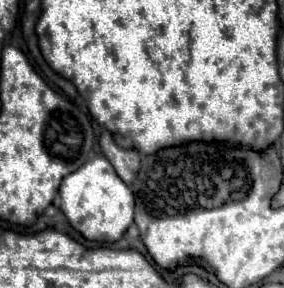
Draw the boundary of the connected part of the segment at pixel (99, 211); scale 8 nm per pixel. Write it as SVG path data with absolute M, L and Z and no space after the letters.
M99 154L63 178L59 188L59 208L65 212L71 226L77 228L87 240L115 242L133 222L135 196L131 188L117 176L111 162Z

